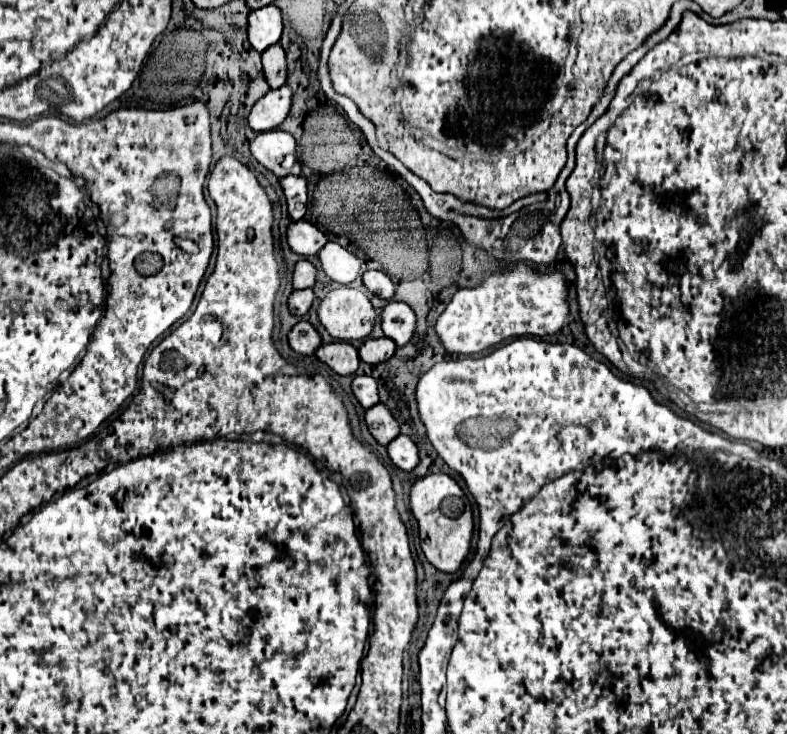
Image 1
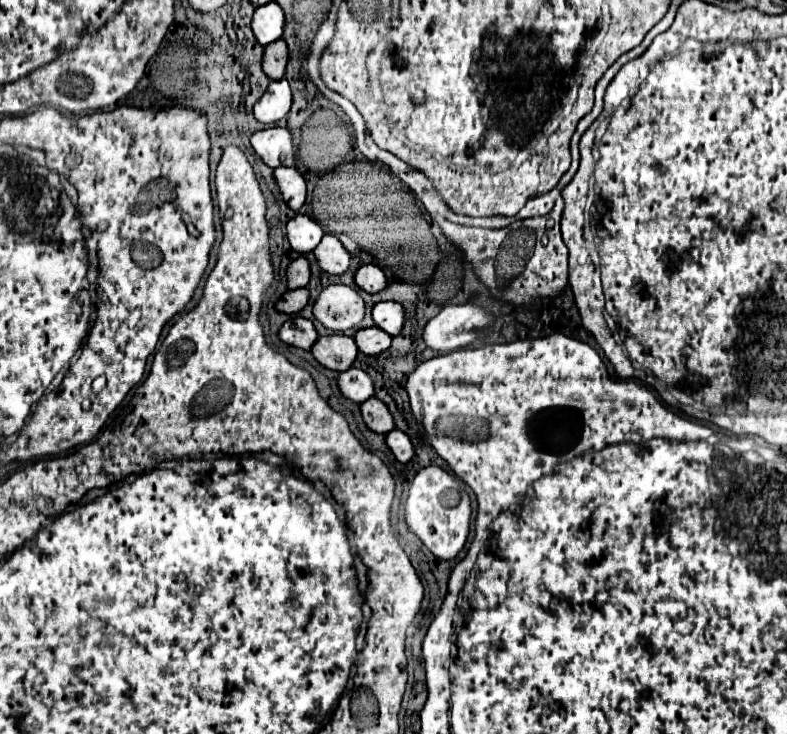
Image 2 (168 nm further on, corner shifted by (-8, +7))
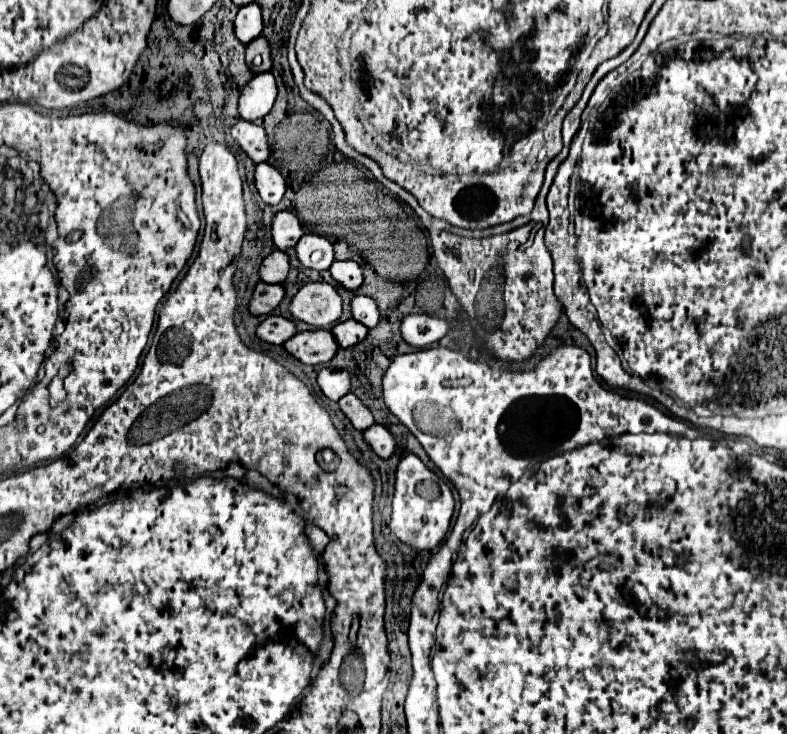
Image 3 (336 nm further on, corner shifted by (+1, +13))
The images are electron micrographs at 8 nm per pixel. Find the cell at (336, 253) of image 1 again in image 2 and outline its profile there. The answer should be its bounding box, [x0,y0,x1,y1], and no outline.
[314,234,350,276]

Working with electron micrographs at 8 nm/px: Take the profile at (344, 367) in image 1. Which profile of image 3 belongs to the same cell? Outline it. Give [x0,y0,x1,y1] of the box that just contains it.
[283,330,339,366]

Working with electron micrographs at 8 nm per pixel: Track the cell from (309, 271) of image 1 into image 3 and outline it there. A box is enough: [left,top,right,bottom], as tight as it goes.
[259,250,289,284]

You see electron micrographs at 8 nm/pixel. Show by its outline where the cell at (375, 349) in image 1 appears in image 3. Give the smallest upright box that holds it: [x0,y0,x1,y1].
[331,320,369,348]

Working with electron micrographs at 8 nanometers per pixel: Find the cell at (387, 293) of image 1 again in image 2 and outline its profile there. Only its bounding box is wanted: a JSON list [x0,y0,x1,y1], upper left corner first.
[354,264,386,294]

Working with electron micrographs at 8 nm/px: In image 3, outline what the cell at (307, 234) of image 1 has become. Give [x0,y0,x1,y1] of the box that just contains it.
[273,210,303,250]

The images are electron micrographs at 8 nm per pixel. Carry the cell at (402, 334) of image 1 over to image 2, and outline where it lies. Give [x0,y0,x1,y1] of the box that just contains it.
[372,302,404,336]

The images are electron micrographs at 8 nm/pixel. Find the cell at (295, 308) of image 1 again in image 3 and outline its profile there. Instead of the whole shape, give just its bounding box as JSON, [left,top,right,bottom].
[249,282,285,316]

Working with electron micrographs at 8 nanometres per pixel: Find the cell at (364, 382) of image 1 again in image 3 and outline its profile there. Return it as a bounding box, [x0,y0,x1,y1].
[317,368,351,400]

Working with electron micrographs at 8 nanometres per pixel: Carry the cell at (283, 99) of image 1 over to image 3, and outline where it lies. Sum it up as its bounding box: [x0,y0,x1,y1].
[239,72,277,122]

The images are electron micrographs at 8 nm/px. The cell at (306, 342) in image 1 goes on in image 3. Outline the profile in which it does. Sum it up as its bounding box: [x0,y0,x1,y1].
[257,314,297,344]

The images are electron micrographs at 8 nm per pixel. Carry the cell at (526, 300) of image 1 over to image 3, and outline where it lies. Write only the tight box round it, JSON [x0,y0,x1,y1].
[401,314,449,346]

